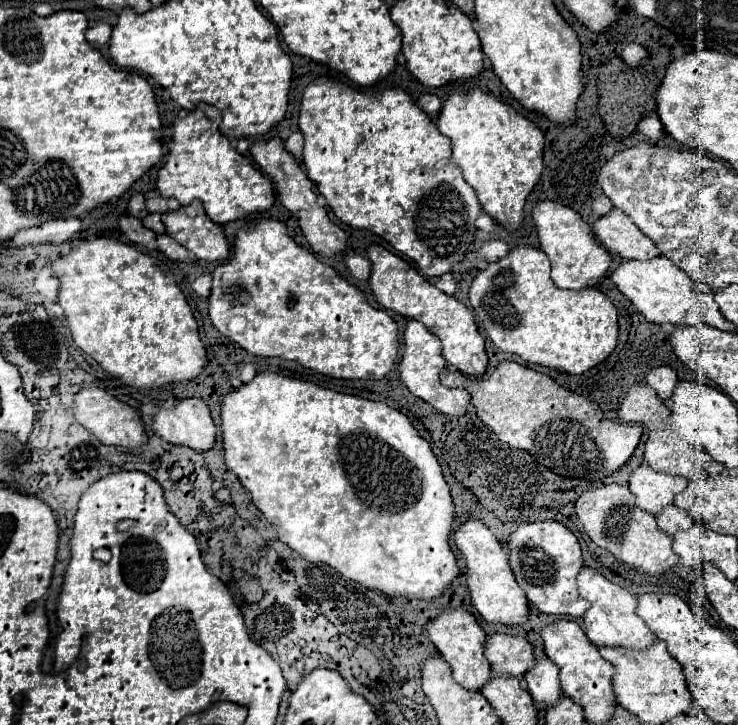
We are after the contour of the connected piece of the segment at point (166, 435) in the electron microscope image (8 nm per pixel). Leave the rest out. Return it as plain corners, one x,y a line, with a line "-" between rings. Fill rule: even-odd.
200,398
182,400
182,402
178,402
178,406
172,408
172,410
158,410
158,414
154,416
152,430
154,430
160,438
164,438
166,442
170,442
170,444
188,446
188,448
198,450
198,452
212,450
214,444
216,444
216,424
214,424
214,420
212,420
210,408
208,408
208,406
204,404
204,400
200,400

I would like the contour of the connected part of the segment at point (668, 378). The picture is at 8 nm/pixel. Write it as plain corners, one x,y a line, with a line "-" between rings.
662,366
662,368
654,368
654,370
646,376
646,384
656,390
656,394
660,396
660,400
666,402
666,400
672,398
674,388
676,388
676,384
678,384
678,378
676,378
674,368

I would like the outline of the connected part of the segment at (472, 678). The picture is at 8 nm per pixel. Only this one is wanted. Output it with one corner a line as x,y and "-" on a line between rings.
446,610
444,614
440,614
436,620
428,624
428,634
432,644
442,654
442,658
450,664
454,680
472,692
480,692
484,684
490,680
492,672
488,660
484,658
486,632
478,626
476,618
466,610

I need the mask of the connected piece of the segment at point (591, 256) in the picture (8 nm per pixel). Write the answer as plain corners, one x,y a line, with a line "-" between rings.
544,200
538,202
534,212
534,224
540,238
542,252
552,262
552,280
562,290
582,290
596,286
602,276
608,274
612,266
612,256
596,242
592,226
586,224
580,214
576,214
572,208

